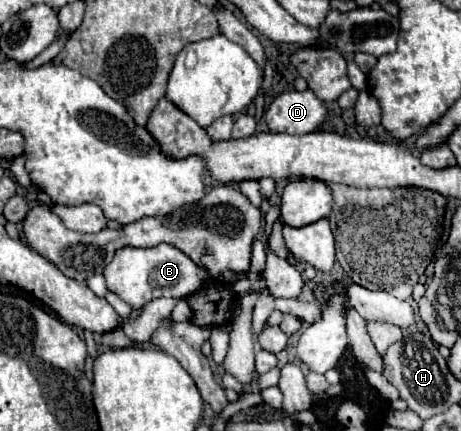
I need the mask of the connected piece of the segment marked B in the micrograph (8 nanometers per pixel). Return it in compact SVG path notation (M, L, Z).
M165 242L151 248L125 246L115 254L111 264L107 264L103 274L107 280L107 288L119 294L133 308L137 308L139 304L147 304L153 298L183 298L201 288L209 278L205 268L197 266L187 254Z

